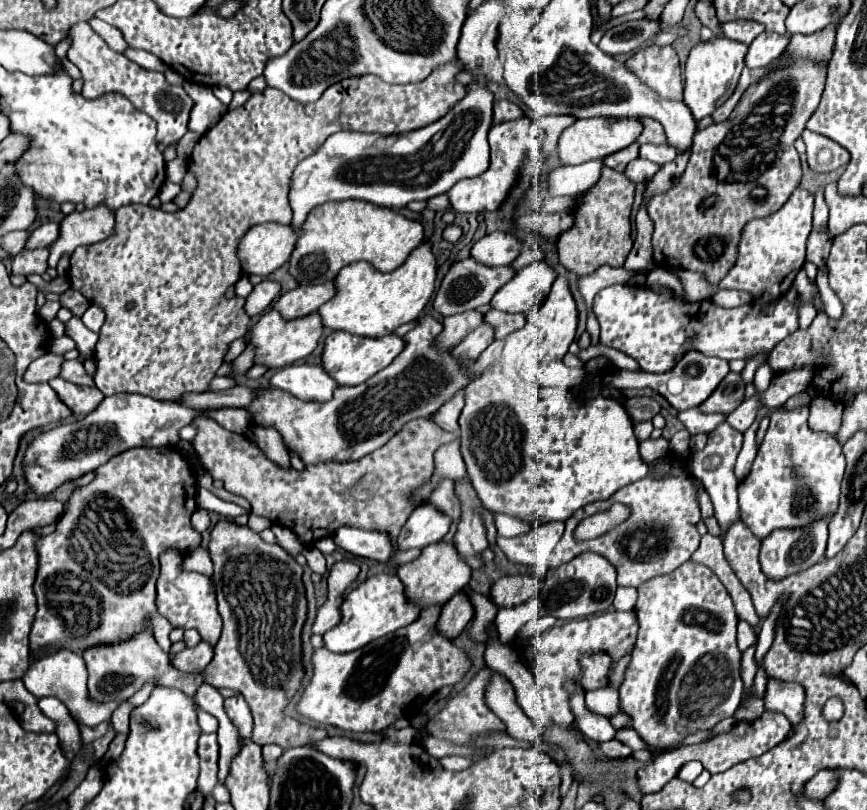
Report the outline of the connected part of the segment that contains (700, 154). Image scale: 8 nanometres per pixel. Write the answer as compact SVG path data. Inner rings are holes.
M797 61L797 65L773 71L759 85L751 85L727 121L713 123L695 133L691 157L679 183L671 191L653 197L647 203L647 213L655 223L653 259L657 267L695 269L695 273L703 273L705 281L711 285L717 285L727 275L737 257L737 243L743 225L751 219L775 213L793 193L793 189L797 189L801 165L793 143L803 133L811 113L817 109L823 85L823 67L809 61Z

